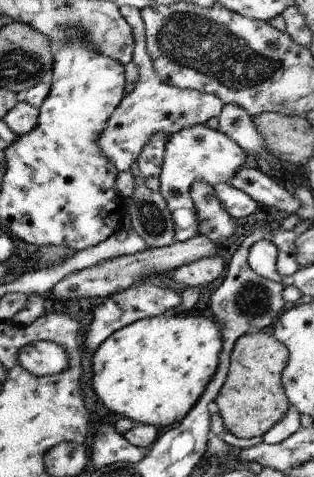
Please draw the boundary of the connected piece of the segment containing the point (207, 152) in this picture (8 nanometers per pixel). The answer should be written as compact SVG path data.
M195 125L175 133L165 145L162 171L160 172L160 193L170 209L173 219L173 240L185 242L199 235L198 223L187 228L187 218L195 218L195 209L190 197L190 184L205 181L209 184L227 183L243 167L247 153L224 132L205 125Z

